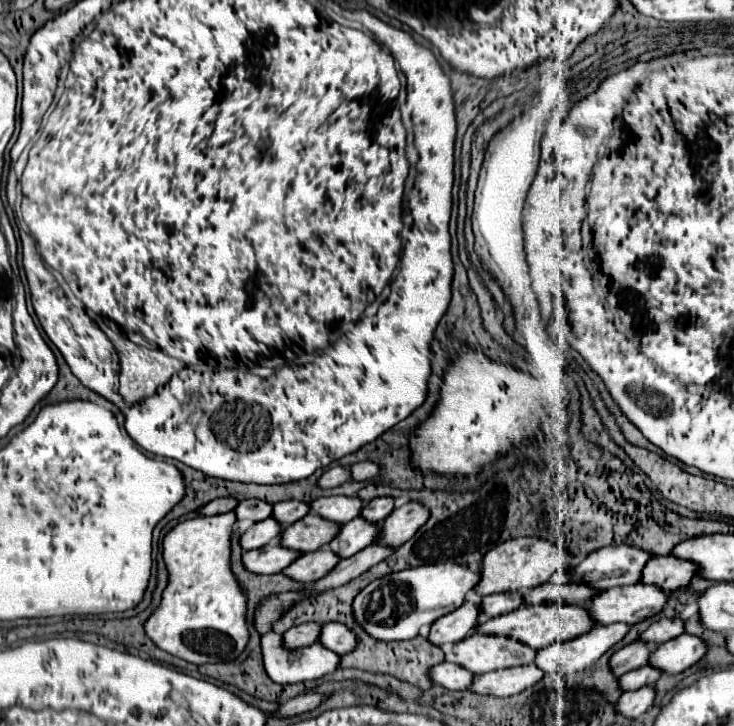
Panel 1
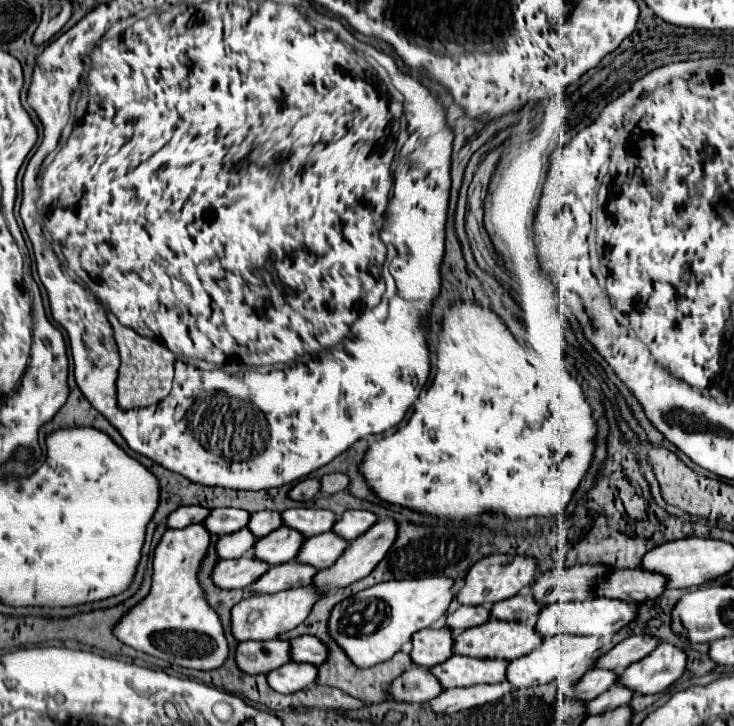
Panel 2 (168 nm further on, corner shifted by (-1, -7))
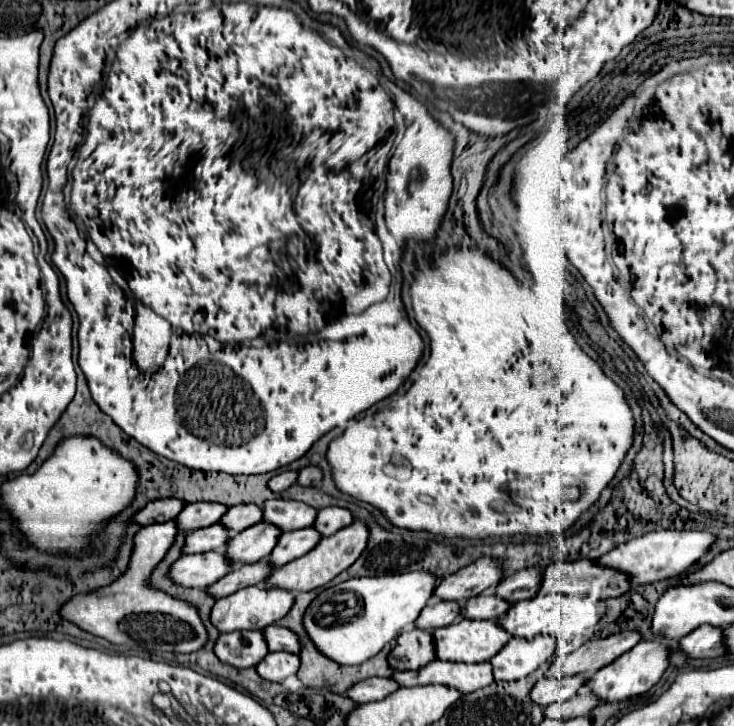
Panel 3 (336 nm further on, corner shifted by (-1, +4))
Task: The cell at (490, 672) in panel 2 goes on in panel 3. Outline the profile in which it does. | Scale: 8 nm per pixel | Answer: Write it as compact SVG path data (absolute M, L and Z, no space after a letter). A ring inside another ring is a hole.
M432 660L420 670L394 672L392 680L398 680L400 686L426 686L426 684L442 684L454 688L462 694L476 692L494 682L492 666L488 662L480 664L462 664L462 662L440 662Z

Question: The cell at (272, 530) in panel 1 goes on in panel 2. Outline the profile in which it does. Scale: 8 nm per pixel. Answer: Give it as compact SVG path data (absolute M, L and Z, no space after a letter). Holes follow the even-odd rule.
M248 527L232 533L232 535L224 535L218 539L216 543L216 551L220 559L236 559L236 557L244 557L248 553L252 553L252 547L256 545L256 537L252 535L252 531L248 531Z

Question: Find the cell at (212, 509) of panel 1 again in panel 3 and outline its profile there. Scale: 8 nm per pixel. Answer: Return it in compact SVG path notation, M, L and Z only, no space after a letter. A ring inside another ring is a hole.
M176 498L152 500L140 512L136 512L132 516L132 522L140 524L140 526L148 526L148 524L156 524L156 522L168 522L168 520L174 520L182 508L184 508L184 502L176 500Z

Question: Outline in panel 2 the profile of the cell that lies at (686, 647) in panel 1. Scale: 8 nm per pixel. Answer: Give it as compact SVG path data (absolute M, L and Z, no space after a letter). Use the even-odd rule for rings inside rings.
M660 643L648 657L632 663L618 681L642 695L660 693L682 677L686 659L688 657L680 647Z

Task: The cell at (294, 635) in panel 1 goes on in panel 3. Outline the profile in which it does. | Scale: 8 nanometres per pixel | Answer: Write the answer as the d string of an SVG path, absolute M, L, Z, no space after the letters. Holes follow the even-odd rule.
M238 630L220 634L214 644L214 654L220 658L220 662L234 668L252 668L268 654L268 646L262 632Z

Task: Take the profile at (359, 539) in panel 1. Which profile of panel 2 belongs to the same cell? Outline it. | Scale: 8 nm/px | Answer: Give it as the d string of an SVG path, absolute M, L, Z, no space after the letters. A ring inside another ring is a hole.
M328 531L324 535L314 535L312 539L304 541L296 559L314 565L316 569L328 569L348 549L348 543L350 541L340 539L340 535L336 535L334 531Z

